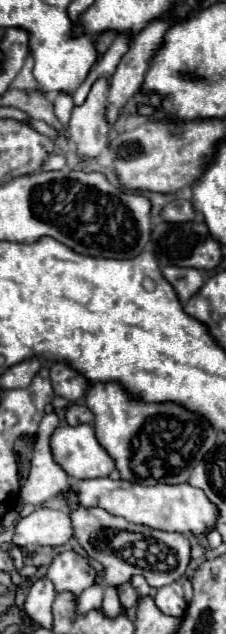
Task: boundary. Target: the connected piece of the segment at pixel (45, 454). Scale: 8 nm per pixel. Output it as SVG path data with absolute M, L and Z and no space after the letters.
M45 414L37 430L37 440L35 440L35 450L31 458L31 472L21 488L21 502L17 510L25 504L43 504L49 498L59 496L69 486L69 474L53 460L53 450L51 450L51 434L61 426L57 414Z

